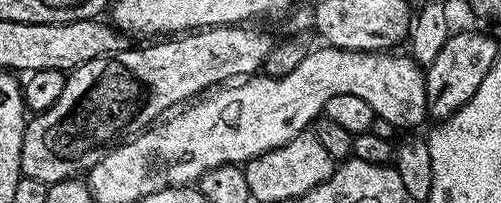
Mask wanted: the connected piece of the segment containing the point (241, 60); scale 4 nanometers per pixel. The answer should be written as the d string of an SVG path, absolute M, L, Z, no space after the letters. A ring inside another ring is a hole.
M230 24L185 32L168 40L141 44L138 50L116 50L72 71L59 100L51 108L34 113L25 123L22 175L50 184L84 175L107 152L137 137L174 108L222 84L256 75L275 42L261 30L245 29L249 28Z

